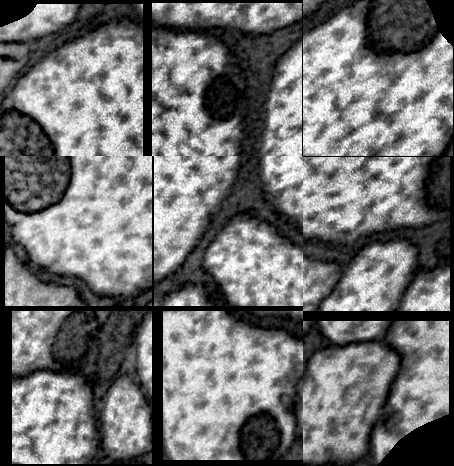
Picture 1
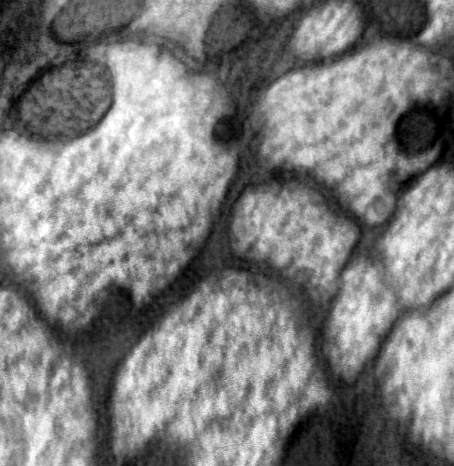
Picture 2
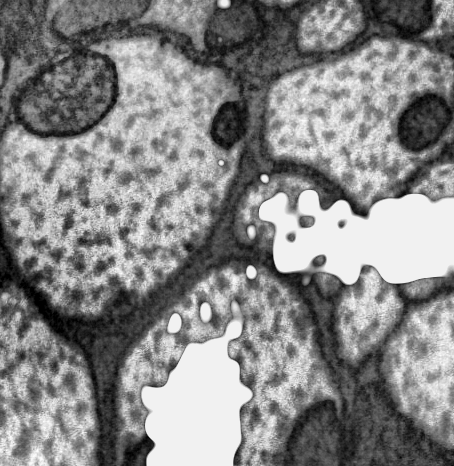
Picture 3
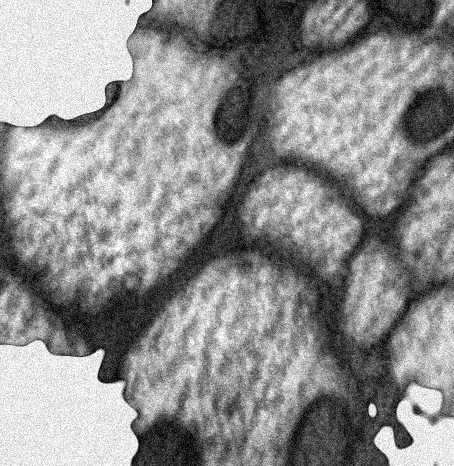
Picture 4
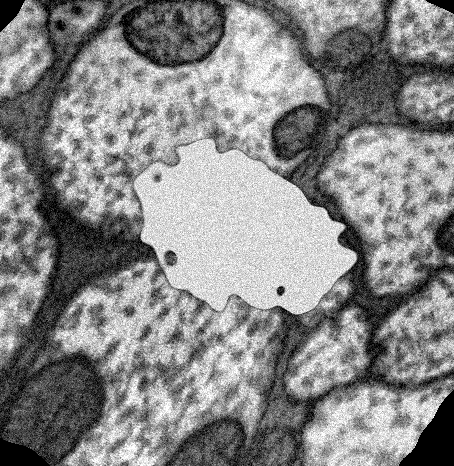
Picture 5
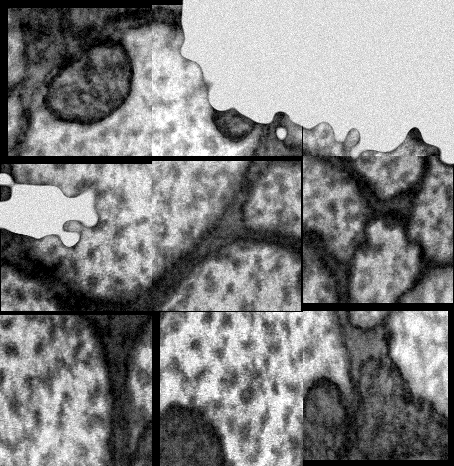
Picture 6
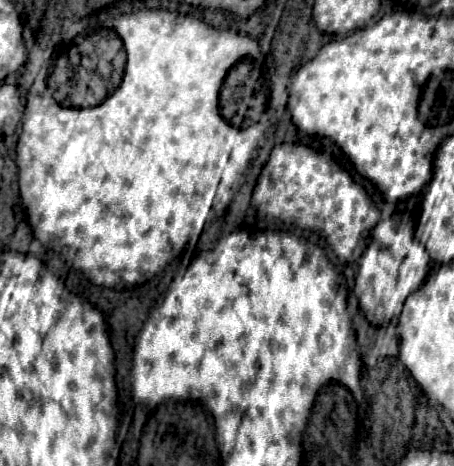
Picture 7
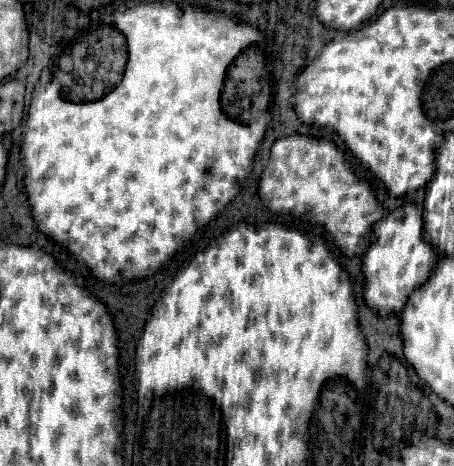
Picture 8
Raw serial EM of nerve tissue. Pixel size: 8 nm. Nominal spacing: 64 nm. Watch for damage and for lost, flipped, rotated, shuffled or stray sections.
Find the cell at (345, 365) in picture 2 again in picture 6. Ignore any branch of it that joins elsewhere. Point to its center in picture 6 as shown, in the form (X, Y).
(384, 269)

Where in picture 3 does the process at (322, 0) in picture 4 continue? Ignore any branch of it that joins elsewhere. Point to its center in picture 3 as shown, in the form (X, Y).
(330, 24)

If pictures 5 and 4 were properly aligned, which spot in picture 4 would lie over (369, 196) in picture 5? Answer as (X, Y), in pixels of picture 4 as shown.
(331, 130)

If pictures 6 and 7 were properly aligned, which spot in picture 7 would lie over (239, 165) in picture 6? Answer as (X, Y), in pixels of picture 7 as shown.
(241, 160)

